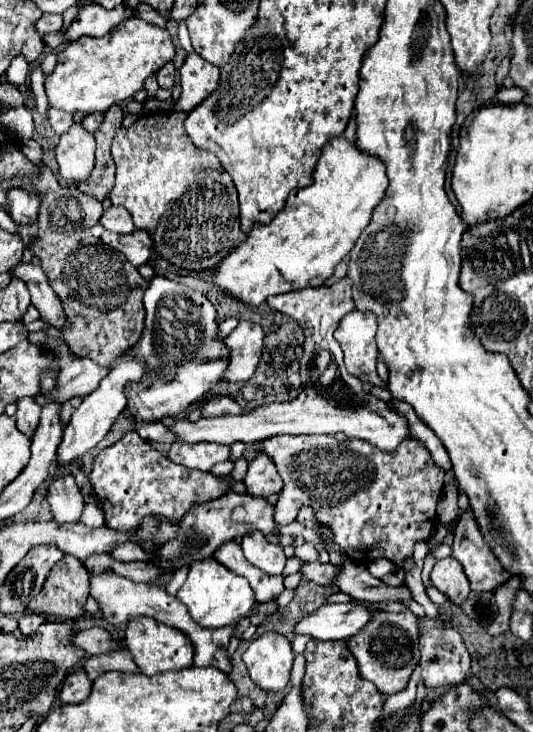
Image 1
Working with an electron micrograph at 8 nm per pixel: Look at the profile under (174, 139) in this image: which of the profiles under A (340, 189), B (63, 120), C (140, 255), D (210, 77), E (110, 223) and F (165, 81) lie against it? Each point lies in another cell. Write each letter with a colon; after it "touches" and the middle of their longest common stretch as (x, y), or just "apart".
A: touches (230, 253)
B: apart
C: touches (147, 233)
D: touches (179, 110)
E: touches (128, 212)
F: apart

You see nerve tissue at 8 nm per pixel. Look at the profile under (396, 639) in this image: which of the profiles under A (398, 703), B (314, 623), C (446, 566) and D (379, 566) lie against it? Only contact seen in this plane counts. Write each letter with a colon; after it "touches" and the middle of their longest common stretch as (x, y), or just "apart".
A: touches (407, 682)
B: touches (363, 625)
C: apart
D: apart

